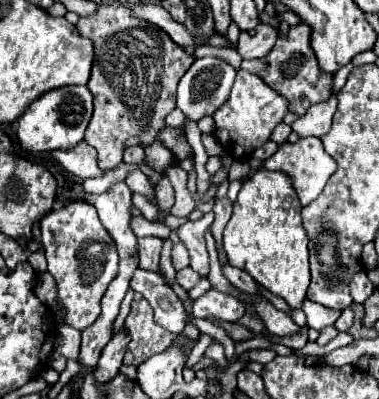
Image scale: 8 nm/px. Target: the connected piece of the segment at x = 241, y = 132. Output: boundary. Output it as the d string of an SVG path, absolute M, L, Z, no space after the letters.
M239 70L229 102L225 102L225 106L221 106L221 110L217 110L217 114L213 116L215 136L227 154L235 154L235 158L247 158L253 150L269 140L273 128L281 124L281 118L287 112L287 102L279 94L275 94L275 90L269 90L255 74Z

